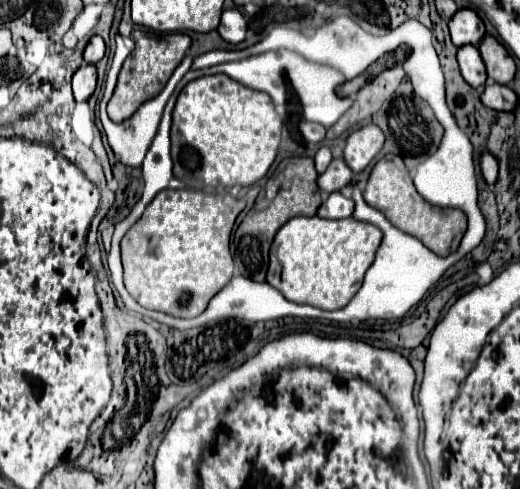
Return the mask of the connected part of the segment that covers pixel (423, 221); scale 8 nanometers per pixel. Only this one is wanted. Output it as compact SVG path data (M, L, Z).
M385 155L381 157L375 167L371 169L367 187L363 191L365 201L381 211L397 229L417 237L427 249L431 249L437 255L451 255L467 229L467 217L461 209L441 209L431 203L427 203L415 189L413 179L399 155Z

